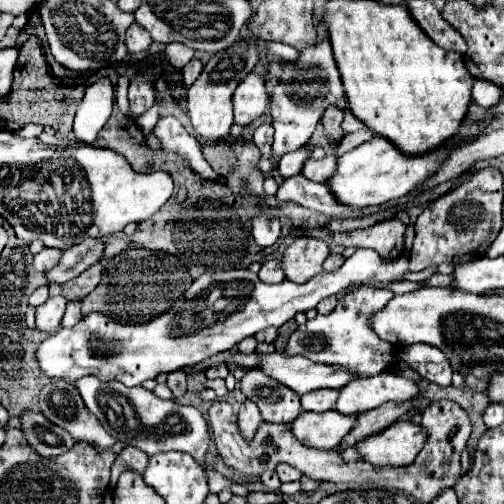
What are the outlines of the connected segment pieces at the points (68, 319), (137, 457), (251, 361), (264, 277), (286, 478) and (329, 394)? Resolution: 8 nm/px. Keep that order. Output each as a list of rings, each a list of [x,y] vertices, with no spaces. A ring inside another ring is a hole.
[[[78,300],[76,302],[68,302],[64,318],[62,318],[62,326],[64,328],[72,328],[80,318],[82,318],[82,314],[80,314],[80,302]]]
[[[128,446],[126,450],[122,450],[122,452],[118,454],[114,466],[112,466],[110,488],[116,486],[120,474],[126,472],[126,470],[134,470],[134,472],[138,472],[138,474],[144,474],[144,470],[146,470],[146,466],[148,466],[148,460],[150,460],[148,454],[144,454],[142,450],[134,448],[134,446]]]
[[[236,352],[232,355],[232,359],[237,364],[244,364],[247,368],[257,368],[260,363],[260,358],[257,354],[242,354],[240,352]]]
[[[268,260],[262,264],[260,272],[258,272],[258,278],[262,282],[268,282],[268,284],[278,284],[278,282],[284,282],[284,272],[282,272],[282,262],[280,260]]]
[[[278,464],[276,474],[280,476],[280,482],[296,482],[302,478],[302,472],[290,464]]]
[[[316,390],[316,392],[308,392],[302,398],[302,408],[304,410],[312,410],[312,412],[324,412],[324,410],[332,410],[336,400],[338,400],[338,390]]]

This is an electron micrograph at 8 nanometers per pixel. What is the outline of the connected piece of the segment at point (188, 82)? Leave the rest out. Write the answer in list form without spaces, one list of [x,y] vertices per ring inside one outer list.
[[[192,58],[184,68],[182,68],[182,82],[184,82],[184,86],[186,88],[190,88],[194,82],[196,82],[196,78],[200,76],[200,72],[202,72],[202,62],[200,60],[196,60],[196,58]]]

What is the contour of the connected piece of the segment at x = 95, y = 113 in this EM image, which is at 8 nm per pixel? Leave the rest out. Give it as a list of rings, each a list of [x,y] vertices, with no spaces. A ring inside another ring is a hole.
[[[98,78],[92,86],[86,88],[86,94],[76,110],[74,118],[74,134],[92,144],[110,118],[114,104],[114,86],[108,78]]]

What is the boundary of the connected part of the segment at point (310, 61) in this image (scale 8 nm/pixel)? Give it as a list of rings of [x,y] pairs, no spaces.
[[[328,34],[322,36],[320,42],[300,50],[300,56],[296,62],[284,62],[280,76],[274,80],[272,100],[270,100],[270,114],[272,114],[272,126],[274,126],[274,142],[272,142],[272,156],[264,156],[258,164],[262,172],[270,172],[284,154],[294,152],[302,148],[310,136],[314,134],[316,124],[320,122],[326,106],[346,108],[346,96],[344,86],[340,80],[340,72],[332,54],[332,46],[328,40]]]

